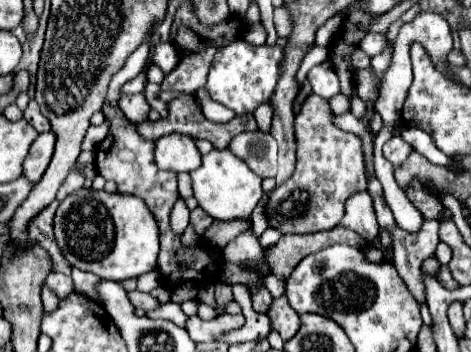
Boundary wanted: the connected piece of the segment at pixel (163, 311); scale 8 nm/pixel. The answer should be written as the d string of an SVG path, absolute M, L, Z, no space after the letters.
M164 302L164 304L160 304L156 310L148 310L146 316L152 318L152 320L164 318L164 320L174 322L176 326L184 326L186 320L188 320L188 316L182 312L180 304L176 304L176 302Z

